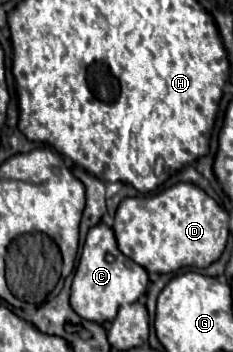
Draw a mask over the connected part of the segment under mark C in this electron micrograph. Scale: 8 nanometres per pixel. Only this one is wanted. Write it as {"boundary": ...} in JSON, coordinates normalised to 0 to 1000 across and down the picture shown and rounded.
{"boundary":[[[429,631],[421,642],[395,642],[369,670],[352,727],[335,739],[335,761],[309,801],[300,869],[343,903],[446,920],[498,903],[498,886],[515,869],[584,858],[627,830],[635,801],[644,795],[627,767],[506,710],[481,648]]]}

